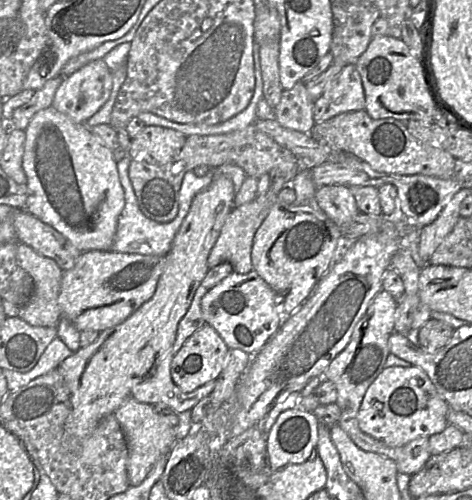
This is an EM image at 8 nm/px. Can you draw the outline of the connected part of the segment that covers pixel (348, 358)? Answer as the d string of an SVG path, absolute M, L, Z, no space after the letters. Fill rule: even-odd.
M382 289L356 324L345 349L330 364L324 375L324 379L333 382L337 390L336 404L341 410L338 425L360 449L382 455L395 462L401 457L402 447L389 447L362 432L358 425L357 415L366 390L385 368L385 362L390 353L388 339L394 332L397 306L398 301Z

